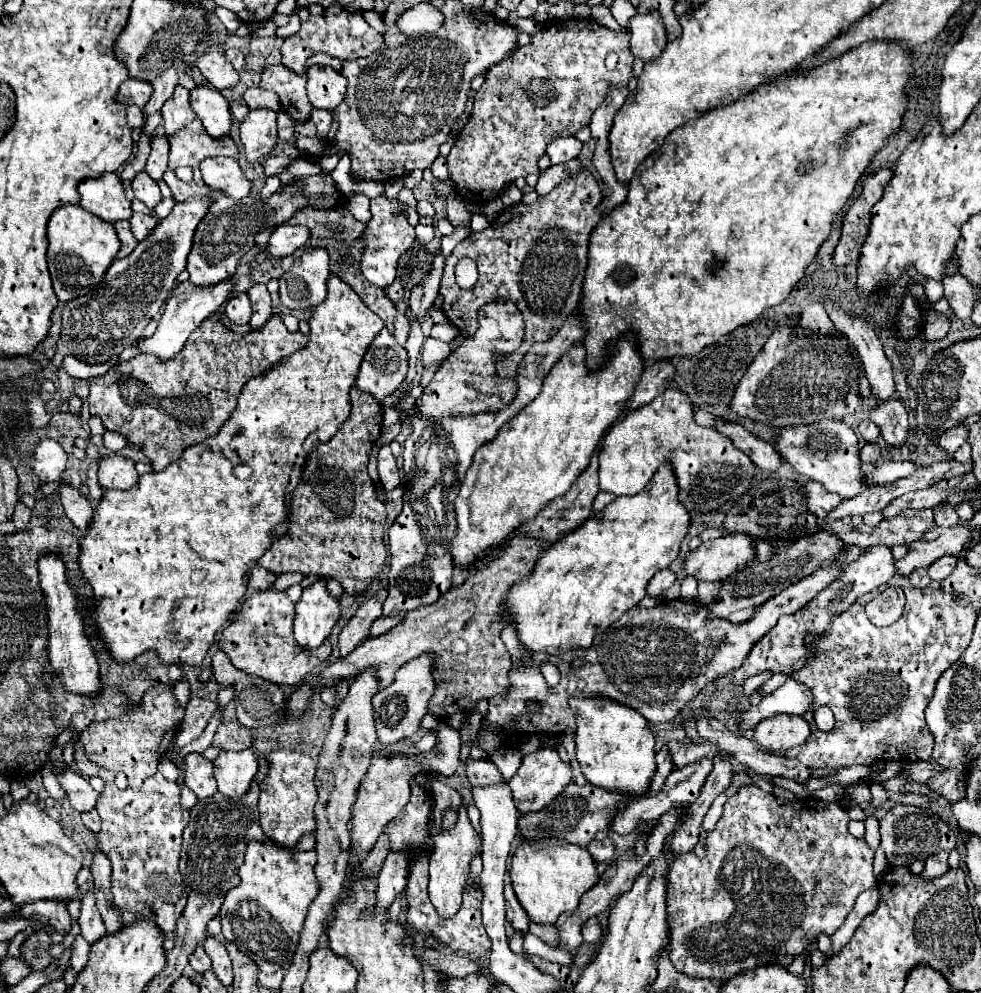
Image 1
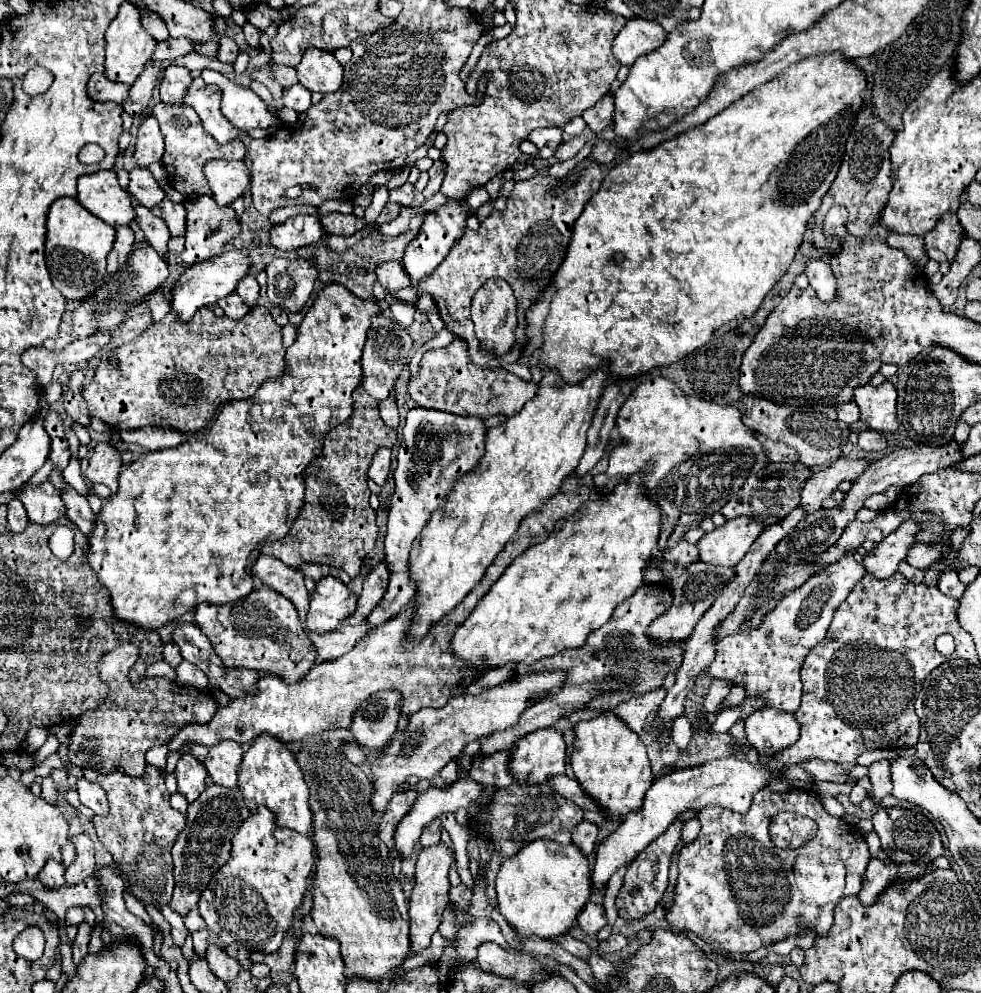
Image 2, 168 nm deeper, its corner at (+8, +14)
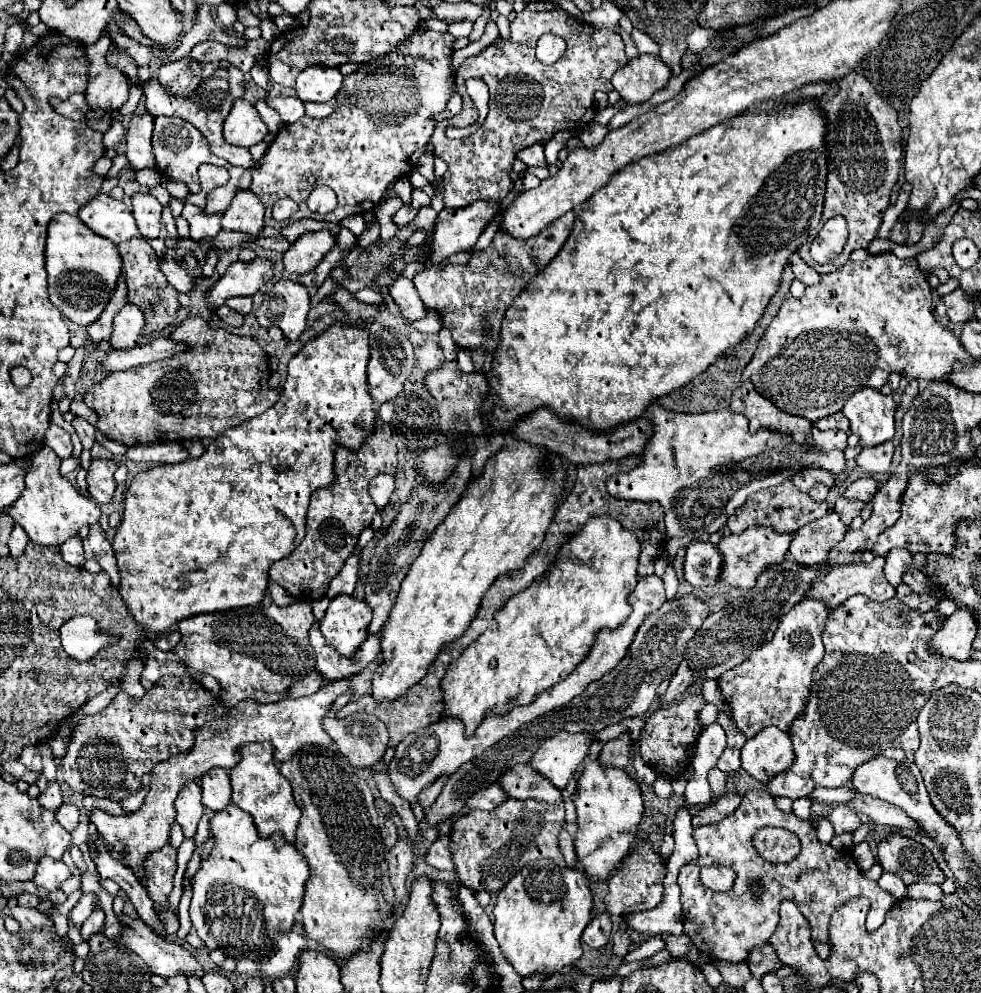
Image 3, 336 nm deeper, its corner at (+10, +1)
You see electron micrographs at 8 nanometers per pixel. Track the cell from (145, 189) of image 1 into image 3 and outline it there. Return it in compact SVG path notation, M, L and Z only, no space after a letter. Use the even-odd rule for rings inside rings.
M134 193L132 195L132 215L138 223L138 229L144 237L158 237L162 229L162 205L150 193Z

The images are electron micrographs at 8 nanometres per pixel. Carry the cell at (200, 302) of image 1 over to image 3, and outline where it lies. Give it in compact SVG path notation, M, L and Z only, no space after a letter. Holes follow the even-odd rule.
M256 257L250 263L236 261L232 263L226 273L216 281L214 287L206 291L206 305L212 309L224 305L230 297L252 297L258 289L262 289L272 279L272 261Z

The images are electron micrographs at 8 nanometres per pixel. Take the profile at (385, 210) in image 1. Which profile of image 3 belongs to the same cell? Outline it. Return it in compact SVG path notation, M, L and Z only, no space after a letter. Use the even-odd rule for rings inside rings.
M400 275L400 277L396 279L396 283L392 283L392 285L388 287L388 291L390 291L392 301L398 305L400 313L402 313L404 317L408 317L410 321L424 317L424 303L422 303L422 299L416 295L414 283L408 281L404 275Z

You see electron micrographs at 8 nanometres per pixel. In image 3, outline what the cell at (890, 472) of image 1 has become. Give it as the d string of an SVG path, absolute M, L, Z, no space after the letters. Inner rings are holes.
M832 513L792 533L790 555L800 565L824 563L828 551L844 538L848 528L837 513Z

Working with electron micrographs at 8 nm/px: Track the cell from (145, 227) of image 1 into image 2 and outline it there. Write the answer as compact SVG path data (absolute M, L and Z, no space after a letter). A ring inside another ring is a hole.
M136 206L136 222L138 226L144 230L148 244L158 252L160 258L164 258L168 262L168 240L170 240L170 230L164 224L162 218L154 216L150 210L146 210L144 206Z

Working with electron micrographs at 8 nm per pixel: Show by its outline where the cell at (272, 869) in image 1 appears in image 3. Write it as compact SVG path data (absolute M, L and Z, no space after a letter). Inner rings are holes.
M234 803L212 817L210 833L216 837L216 847L212 849L210 857L202 861L202 867L194 875L194 895L190 903L192 925L210 951L222 949L228 957L262 961L274 945L274 935L290 931L296 921L296 915L302 907L304 883L310 875L308 861L302 859L296 847L290 845L280 833L272 833L266 839L260 837L254 819L244 811L238 811Z

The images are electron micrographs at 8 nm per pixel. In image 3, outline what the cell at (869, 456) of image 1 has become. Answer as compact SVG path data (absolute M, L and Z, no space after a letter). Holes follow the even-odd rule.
M882 443L880 447L862 449L862 453L856 457L856 463L868 473L886 473L892 463L892 453L892 443Z

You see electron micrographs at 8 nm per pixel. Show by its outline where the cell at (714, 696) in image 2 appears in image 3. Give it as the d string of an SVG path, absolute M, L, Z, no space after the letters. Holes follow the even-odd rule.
M706 679L706 681L704 681L704 685L702 685L702 697L704 697L706 703L716 705L718 709L724 709L724 707L726 707L724 697L720 695L720 689L718 689L716 679Z

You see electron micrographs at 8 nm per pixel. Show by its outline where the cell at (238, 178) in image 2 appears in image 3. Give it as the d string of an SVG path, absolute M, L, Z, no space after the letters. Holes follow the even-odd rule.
M238 189L222 215L224 231L258 233L264 227L264 203L250 189Z

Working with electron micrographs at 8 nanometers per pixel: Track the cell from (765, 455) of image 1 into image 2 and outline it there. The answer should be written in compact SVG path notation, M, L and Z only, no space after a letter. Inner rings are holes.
M758 434L758 440L766 446L766 454L772 462L798 462L798 454L794 448L780 444L780 442L770 442L760 434Z

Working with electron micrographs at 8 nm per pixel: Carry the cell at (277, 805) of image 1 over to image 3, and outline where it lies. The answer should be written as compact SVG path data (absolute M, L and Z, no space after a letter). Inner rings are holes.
M268 741L266 743L250 743L250 745L240 747L240 753L242 753L240 763L230 771L232 803L254 817L260 837L268 837L274 831L282 831L284 839L288 843L294 843L302 811L292 797L290 783L280 775L278 767L276 767L272 743L268 743Z

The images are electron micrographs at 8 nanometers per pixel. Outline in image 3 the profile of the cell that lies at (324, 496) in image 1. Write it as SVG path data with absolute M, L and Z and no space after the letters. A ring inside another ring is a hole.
M376 415L374 431L362 441L360 451L346 449L344 445L336 447L334 473L334 483L312 493L306 515L306 537L302 543L288 557L270 567L270 579L280 583L298 601L316 601L326 593L328 583L340 573L344 561L356 547L362 529L372 523L378 511L368 495L368 481L378 473L396 473L396 443L390 425L384 423L380 415Z

